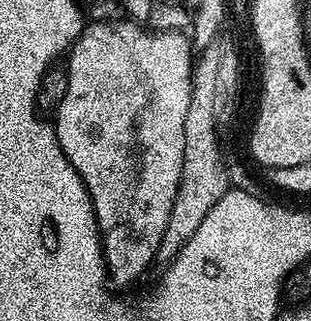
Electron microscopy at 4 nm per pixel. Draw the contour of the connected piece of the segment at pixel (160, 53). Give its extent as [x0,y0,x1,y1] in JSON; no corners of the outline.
[54,18,194,288]

